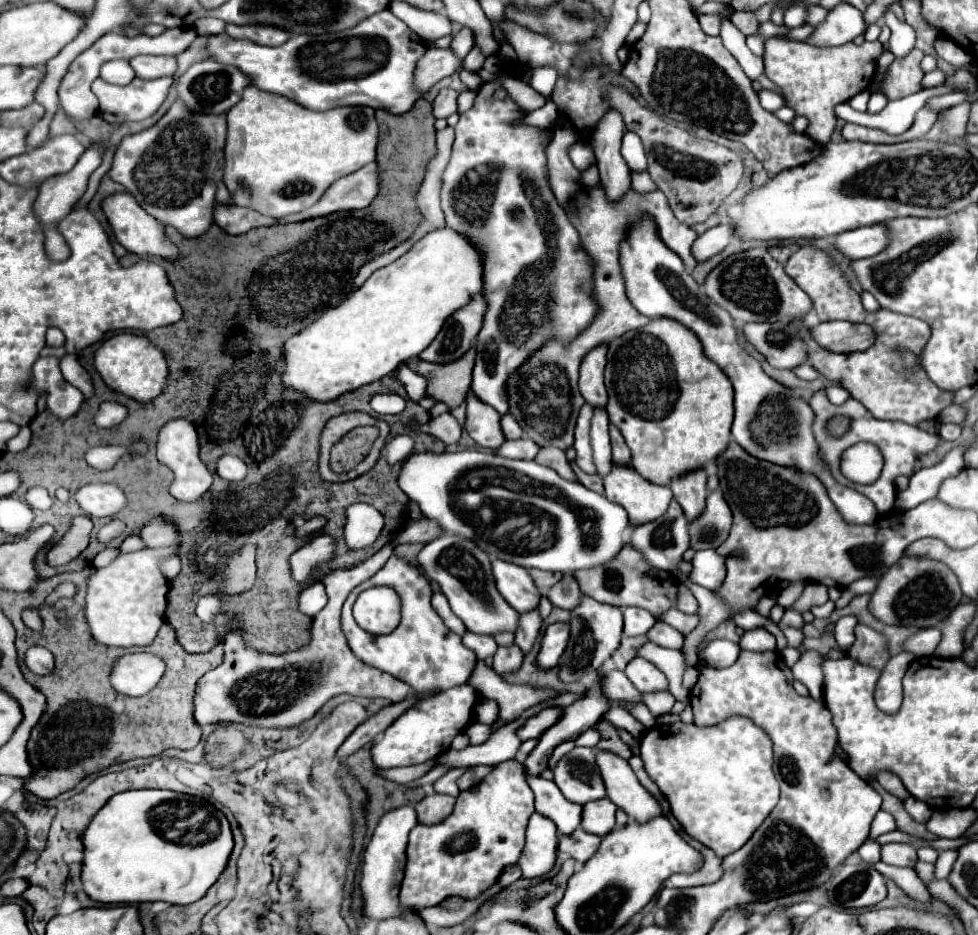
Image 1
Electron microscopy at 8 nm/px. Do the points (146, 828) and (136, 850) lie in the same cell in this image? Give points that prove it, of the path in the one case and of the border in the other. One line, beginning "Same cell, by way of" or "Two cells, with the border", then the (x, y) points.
Same cell, by way of (141, 839)

